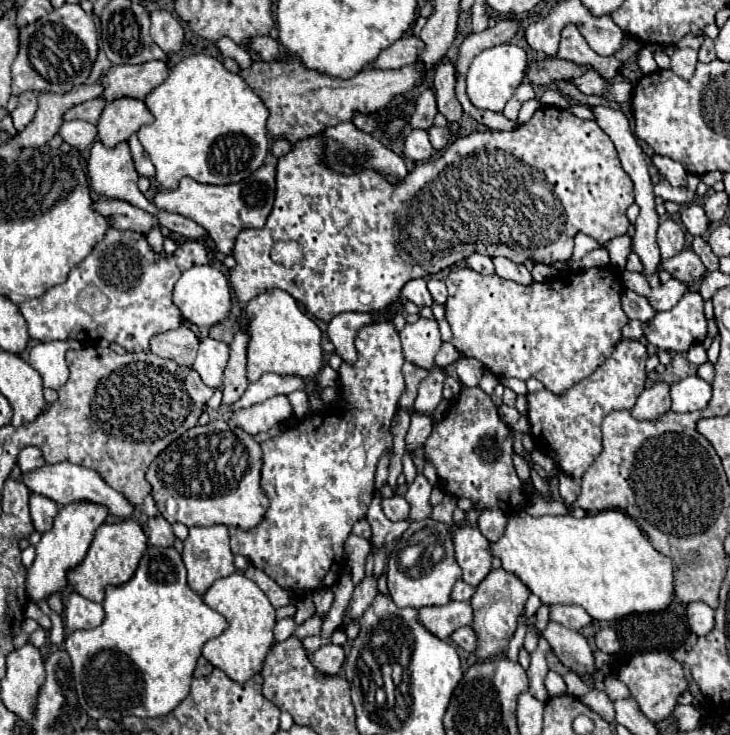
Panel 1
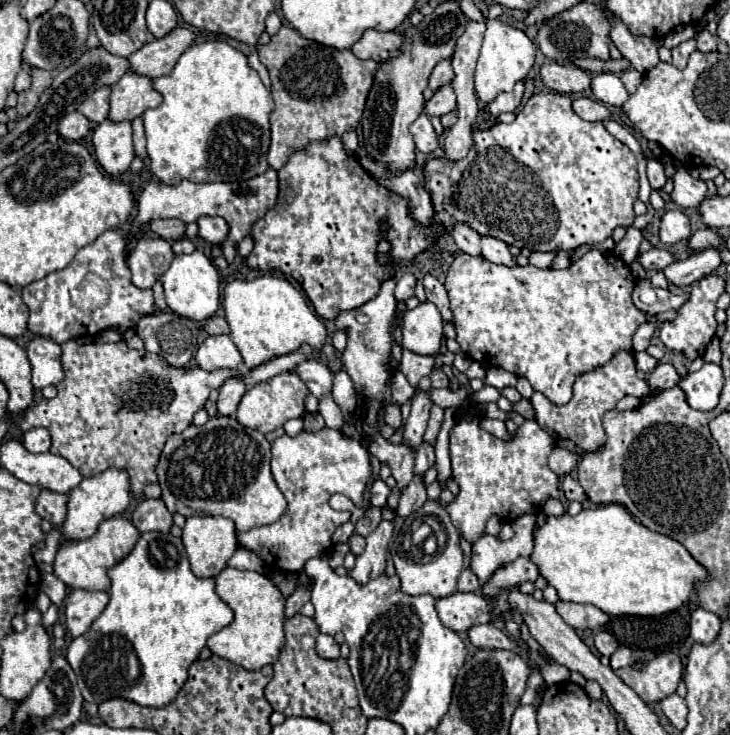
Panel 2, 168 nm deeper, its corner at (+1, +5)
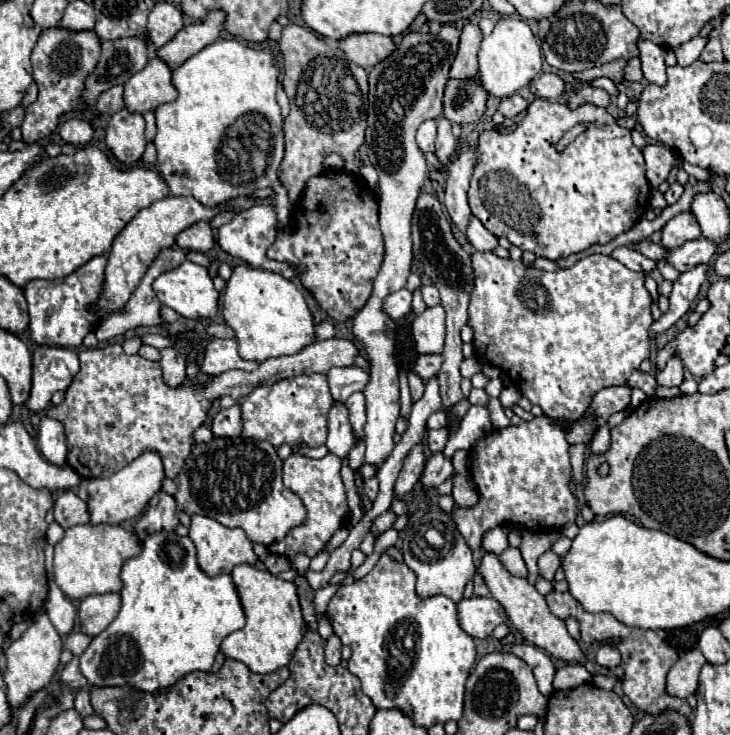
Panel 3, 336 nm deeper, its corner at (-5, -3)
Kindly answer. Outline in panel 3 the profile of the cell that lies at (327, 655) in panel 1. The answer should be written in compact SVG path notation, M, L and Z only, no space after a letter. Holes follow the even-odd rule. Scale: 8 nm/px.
M330 635L328 641L326 641L326 663L328 665L340 665L342 657L340 657L340 639L336 635Z

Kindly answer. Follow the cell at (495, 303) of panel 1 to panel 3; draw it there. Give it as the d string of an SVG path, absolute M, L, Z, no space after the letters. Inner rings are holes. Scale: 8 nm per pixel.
M472 253L472 269L474 269L474 287L470 293L470 307L468 307L468 327L472 327L474 331L474 347L476 351L484 353L486 361L498 369L502 369L504 373L508 373L508 377L512 379L512 383L520 389L520 393L524 397L530 399L532 405L540 405L544 415L552 417L552 419L580 419L582 413L588 409L590 405L590 397L600 391L602 387L610 387L610 385L622 385L628 381L628 377L632 375L634 369L640 367L640 363L650 355L650 337L648 337L648 327L652 323L652 313L650 313L650 293L644 287L644 275L630 271L626 265L622 265L620 261L616 261L614 257L608 255L590 255L580 259L574 267L570 269L560 269L554 273L536 273L532 267L526 267L520 261L512 261L512 259L500 259L494 253ZM536 287L542 287L546 291L546 303L544 307L536 305L536 307L528 307L528 297L532 297L532 291Z

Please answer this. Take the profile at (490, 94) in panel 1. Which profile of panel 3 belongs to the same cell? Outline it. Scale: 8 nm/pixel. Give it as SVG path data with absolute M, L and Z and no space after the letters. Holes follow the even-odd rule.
M502 17L494 31L482 39L482 47L478 51L478 77L482 87L492 97L510 97L522 87L526 87L536 75L542 71L542 51L538 41L534 39L530 27L522 19Z

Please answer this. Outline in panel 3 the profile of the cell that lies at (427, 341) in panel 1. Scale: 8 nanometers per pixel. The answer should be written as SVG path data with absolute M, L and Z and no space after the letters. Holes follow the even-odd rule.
M440 305L428 307L424 313L420 313L412 323L412 335L416 343L416 351L422 355L442 353L444 349L444 309Z

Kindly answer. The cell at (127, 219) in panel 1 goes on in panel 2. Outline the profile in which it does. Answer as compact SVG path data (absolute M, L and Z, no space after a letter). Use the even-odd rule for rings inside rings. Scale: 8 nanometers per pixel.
M158 219L158 221L152 221L148 229L166 241L176 241L184 237L186 223L180 219Z

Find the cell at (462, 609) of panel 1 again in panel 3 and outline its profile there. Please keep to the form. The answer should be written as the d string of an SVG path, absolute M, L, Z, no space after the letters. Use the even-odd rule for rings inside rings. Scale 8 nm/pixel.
M470 597L458 601L458 623L470 637L486 639L504 621L506 611L494 597Z

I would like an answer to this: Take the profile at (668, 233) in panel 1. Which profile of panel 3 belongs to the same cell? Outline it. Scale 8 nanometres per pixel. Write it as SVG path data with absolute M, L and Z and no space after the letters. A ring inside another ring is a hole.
M690 211L674 215L662 229L662 245L666 249L678 249L686 241L700 239L700 237L702 237L702 231Z

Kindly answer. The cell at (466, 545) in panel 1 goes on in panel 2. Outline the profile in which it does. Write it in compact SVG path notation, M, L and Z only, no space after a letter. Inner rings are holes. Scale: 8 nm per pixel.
M532 513L512 521L514 537L508 541L498 541L498 537L482 535L472 545L472 571L480 581L488 581L502 565L512 563L520 555L532 553L532 531L536 517Z

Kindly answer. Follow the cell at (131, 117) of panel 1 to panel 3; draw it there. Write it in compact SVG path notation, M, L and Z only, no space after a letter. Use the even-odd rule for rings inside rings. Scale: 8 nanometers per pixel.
M152 57L148 65L132 75L124 85L124 103L126 109L132 113L148 113L154 111L158 105L170 103L176 99L176 91L170 83L172 71L164 61Z

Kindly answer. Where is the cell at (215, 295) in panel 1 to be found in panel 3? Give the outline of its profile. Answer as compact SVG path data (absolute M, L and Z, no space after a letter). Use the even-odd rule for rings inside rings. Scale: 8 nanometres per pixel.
M184 261L176 269L162 273L154 281L154 291L162 305L168 305L186 319L214 319L218 313L218 291L214 289L212 277L208 275L206 267L196 265L192 261Z

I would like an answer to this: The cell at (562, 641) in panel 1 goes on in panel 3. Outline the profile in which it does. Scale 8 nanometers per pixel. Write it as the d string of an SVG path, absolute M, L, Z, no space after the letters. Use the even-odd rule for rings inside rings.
M486 553L484 555L482 565L480 565L480 575L484 577L484 581L486 581L492 597L506 609L506 615L508 615L512 627L516 627L526 641L530 641L536 647L548 651L552 657L556 657L560 661L580 663L580 665L586 665L588 663L588 659L582 653L578 641L574 637L570 637L570 633L566 631L564 621L558 619L556 615L552 615L552 611L548 609L544 597L524 577L510 575L502 567L502 563L498 561L498 555L494 555L494 553Z

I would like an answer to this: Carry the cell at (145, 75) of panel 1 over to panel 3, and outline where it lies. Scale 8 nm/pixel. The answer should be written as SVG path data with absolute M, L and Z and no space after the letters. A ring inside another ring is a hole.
M212 11L204 21L182 27L172 41L168 41L164 47L156 51L156 57L162 59L170 69L180 67L200 49L218 39L222 23L224 23L224 11Z

